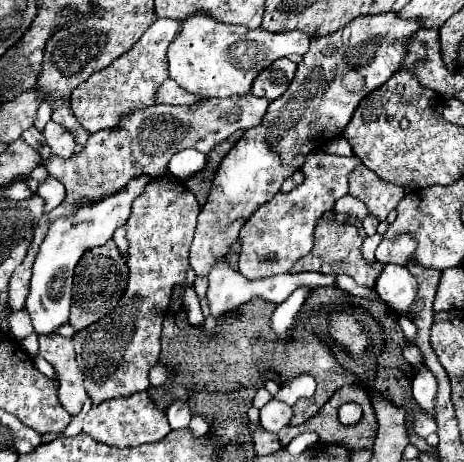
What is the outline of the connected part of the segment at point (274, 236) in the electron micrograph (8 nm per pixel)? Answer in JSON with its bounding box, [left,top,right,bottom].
[239,149,361,279]

